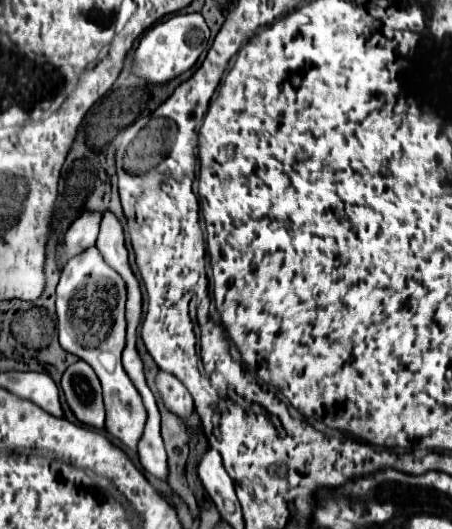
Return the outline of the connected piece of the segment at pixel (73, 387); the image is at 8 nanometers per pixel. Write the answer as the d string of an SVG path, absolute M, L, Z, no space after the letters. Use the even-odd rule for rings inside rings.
M77 361L67 367L61 379L65 399L75 417L95 429L105 427L105 409L101 399L101 383L85 361Z

